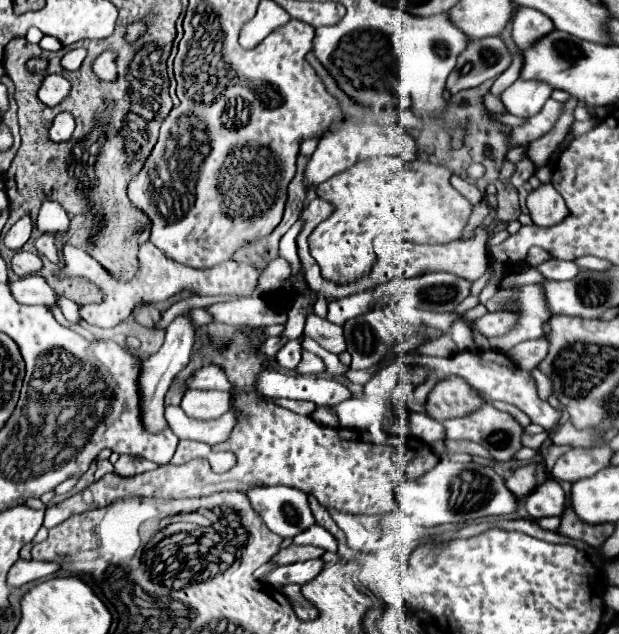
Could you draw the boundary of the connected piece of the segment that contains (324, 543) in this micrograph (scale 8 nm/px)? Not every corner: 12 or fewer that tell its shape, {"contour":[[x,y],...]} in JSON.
{"contour":[[318,524],[300,536],[294,544],[314,544],[322,550],[336,552],[336,538]]}

